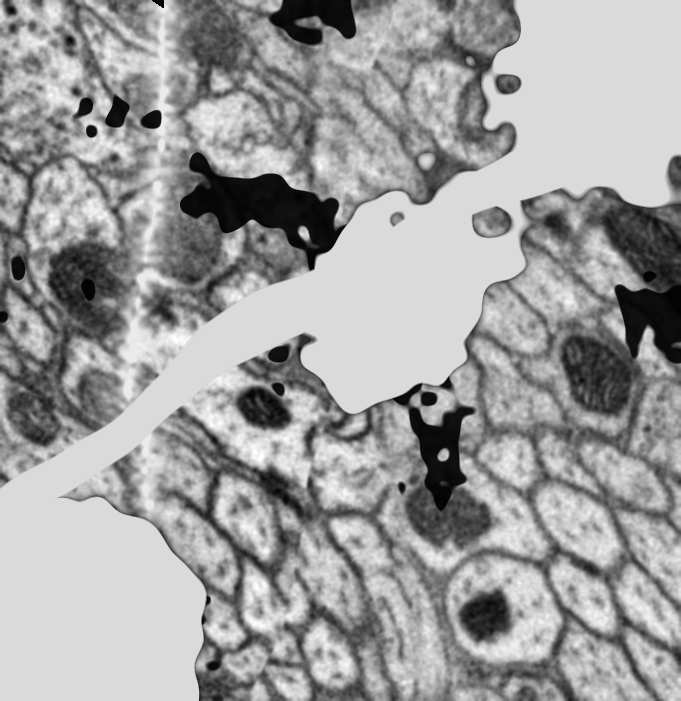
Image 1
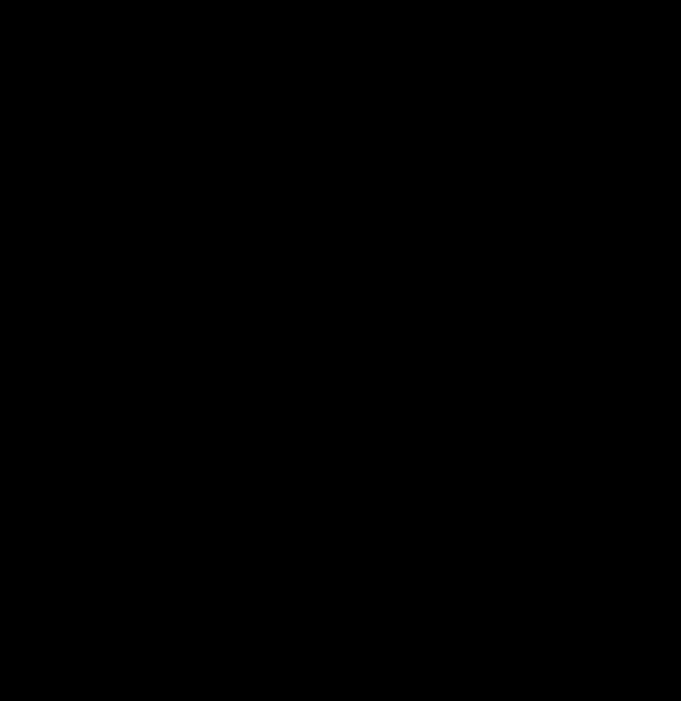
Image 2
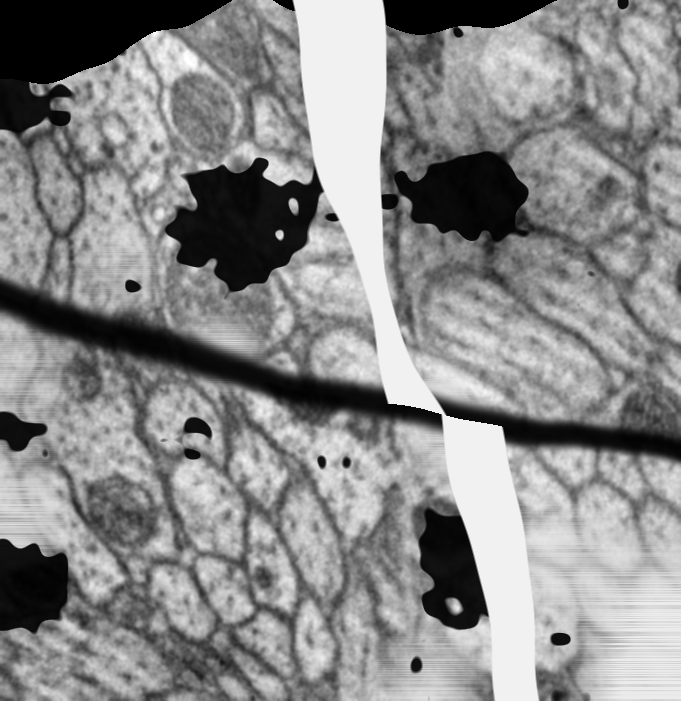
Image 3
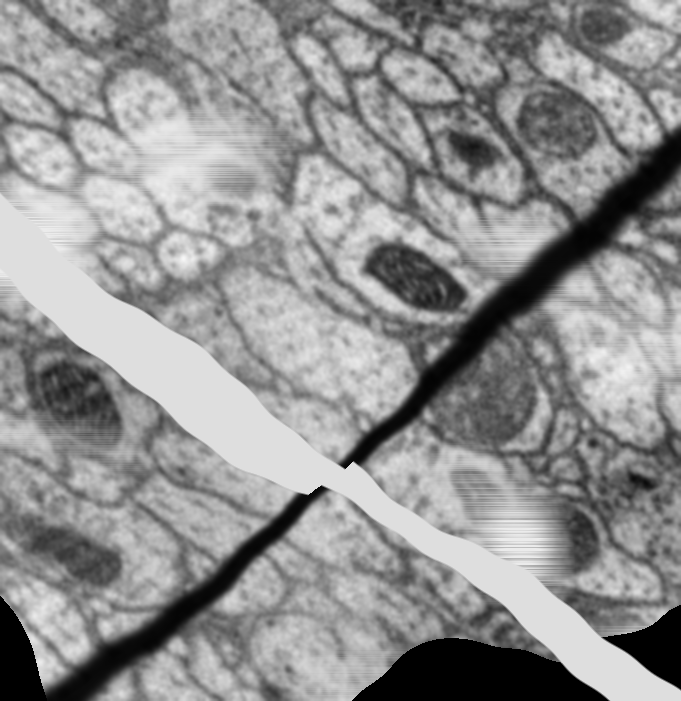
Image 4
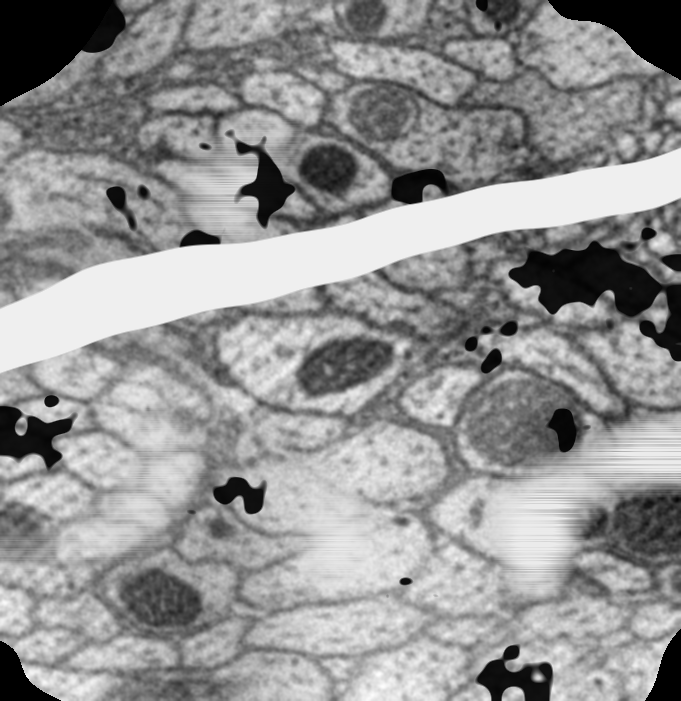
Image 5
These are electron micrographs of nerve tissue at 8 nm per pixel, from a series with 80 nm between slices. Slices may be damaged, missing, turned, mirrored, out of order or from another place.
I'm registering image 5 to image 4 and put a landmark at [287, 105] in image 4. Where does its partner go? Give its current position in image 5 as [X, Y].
[154, 218]

